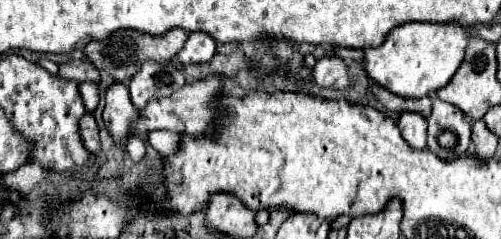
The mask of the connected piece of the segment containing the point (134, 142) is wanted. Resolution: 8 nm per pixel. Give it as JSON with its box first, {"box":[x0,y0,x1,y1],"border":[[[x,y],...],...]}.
{"box":[127,133,145,163],"border":[[[133,133],[127,141],[127,151],[129,151],[129,157],[133,159],[133,163],[139,163],[143,157],[145,157],[145,141],[141,135]]]}

